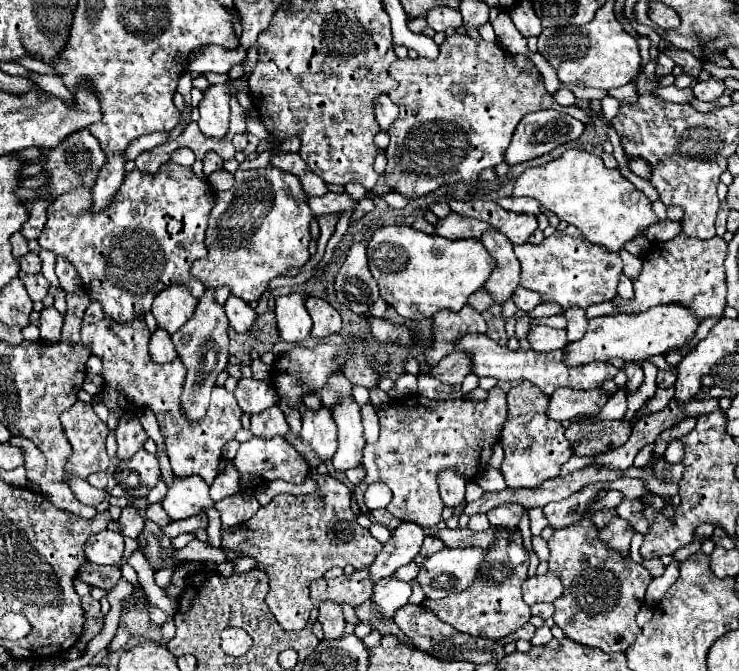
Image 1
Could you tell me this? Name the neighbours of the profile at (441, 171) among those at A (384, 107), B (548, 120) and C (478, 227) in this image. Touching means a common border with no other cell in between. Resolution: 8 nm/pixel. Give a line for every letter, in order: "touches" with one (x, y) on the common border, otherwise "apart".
A: touches (397, 108)
B: touches (515, 129)
C: apart

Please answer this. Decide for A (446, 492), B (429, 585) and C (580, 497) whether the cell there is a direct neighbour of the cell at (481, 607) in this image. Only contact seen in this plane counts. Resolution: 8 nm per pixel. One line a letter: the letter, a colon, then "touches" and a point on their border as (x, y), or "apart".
A: apart
B: touches (465, 589)
C: apart

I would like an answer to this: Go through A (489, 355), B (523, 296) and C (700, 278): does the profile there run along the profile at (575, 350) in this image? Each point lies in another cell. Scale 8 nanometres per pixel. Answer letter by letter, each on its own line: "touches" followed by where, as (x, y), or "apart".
A: touches (579, 366)
B: apart
C: touches (664, 304)

